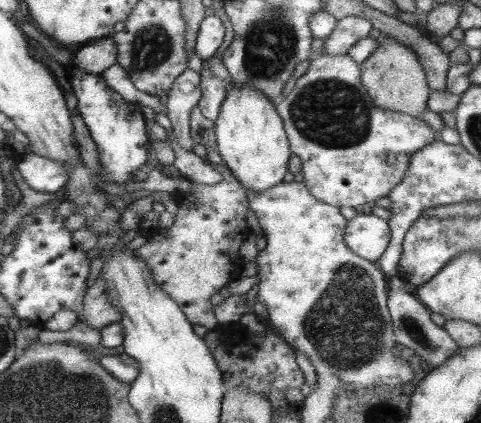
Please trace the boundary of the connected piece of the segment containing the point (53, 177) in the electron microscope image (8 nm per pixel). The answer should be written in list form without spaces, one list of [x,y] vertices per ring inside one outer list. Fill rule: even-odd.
[[[30,152],[19,156],[16,169],[32,190],[42,194],[55,193],[63,188],[68,179],[68,170],[62,166],[62,162],[48,160]]]

